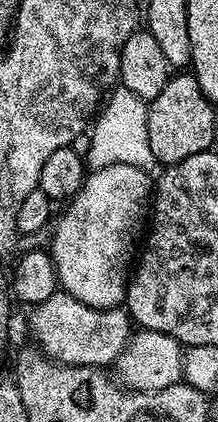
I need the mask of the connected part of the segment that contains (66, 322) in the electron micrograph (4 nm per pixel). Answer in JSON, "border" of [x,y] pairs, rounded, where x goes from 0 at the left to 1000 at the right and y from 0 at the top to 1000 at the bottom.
{"border":[[[266,685],[216,713],[165,720],[133,746],[147,810],[252,860],[317,860],[335,870],[495,872],[523,863],[592,815],[601,758],[592,739],[550,725],[422,730],[298,687]]]}

